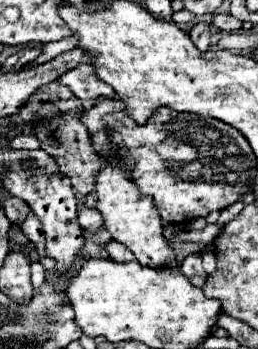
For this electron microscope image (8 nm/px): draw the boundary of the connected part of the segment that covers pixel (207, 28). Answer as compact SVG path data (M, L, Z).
M199 21L191 31L189 31L191 41L199 51L207 51L211 45L211 23L209 21Z

